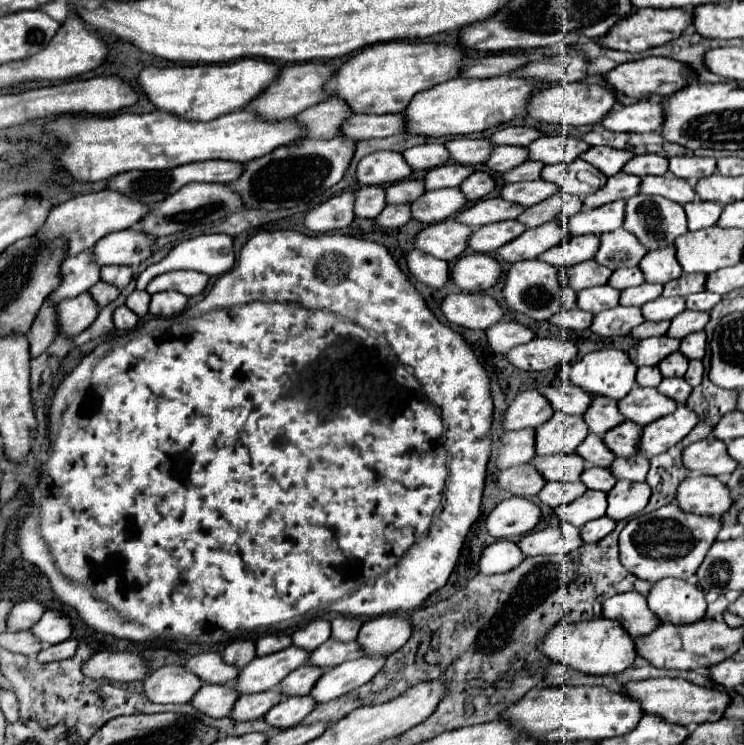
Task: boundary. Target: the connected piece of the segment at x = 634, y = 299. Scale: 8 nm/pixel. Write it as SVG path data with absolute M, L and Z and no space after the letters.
M641 284L637 288L629 288L621 292L621 304L623 306L643 306L663 294L663 284Z

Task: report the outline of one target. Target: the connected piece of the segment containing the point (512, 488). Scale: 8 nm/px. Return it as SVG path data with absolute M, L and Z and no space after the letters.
M519 464L499 472L499 486L513 496L537 496L539 490L547 484L541 472L533 464Z

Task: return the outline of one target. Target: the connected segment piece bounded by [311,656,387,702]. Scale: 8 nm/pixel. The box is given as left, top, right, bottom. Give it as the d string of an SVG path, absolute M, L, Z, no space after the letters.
M365 656L359 660L345 662L341 666L329 668L323 678L313 686L311 696L315 702L327 702L333 698L339 698L341 694L347 694L349 690L355 690L357 686L369 682L385 664L387 656Z

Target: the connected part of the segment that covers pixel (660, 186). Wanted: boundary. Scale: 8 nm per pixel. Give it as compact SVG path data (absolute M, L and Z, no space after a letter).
M663 174L663 176L645 176L641 182L641 192L645 194L659 194L665 196L681 206L687 202L695 200L695 188L689 180L683 178L673 178L673 174Z

